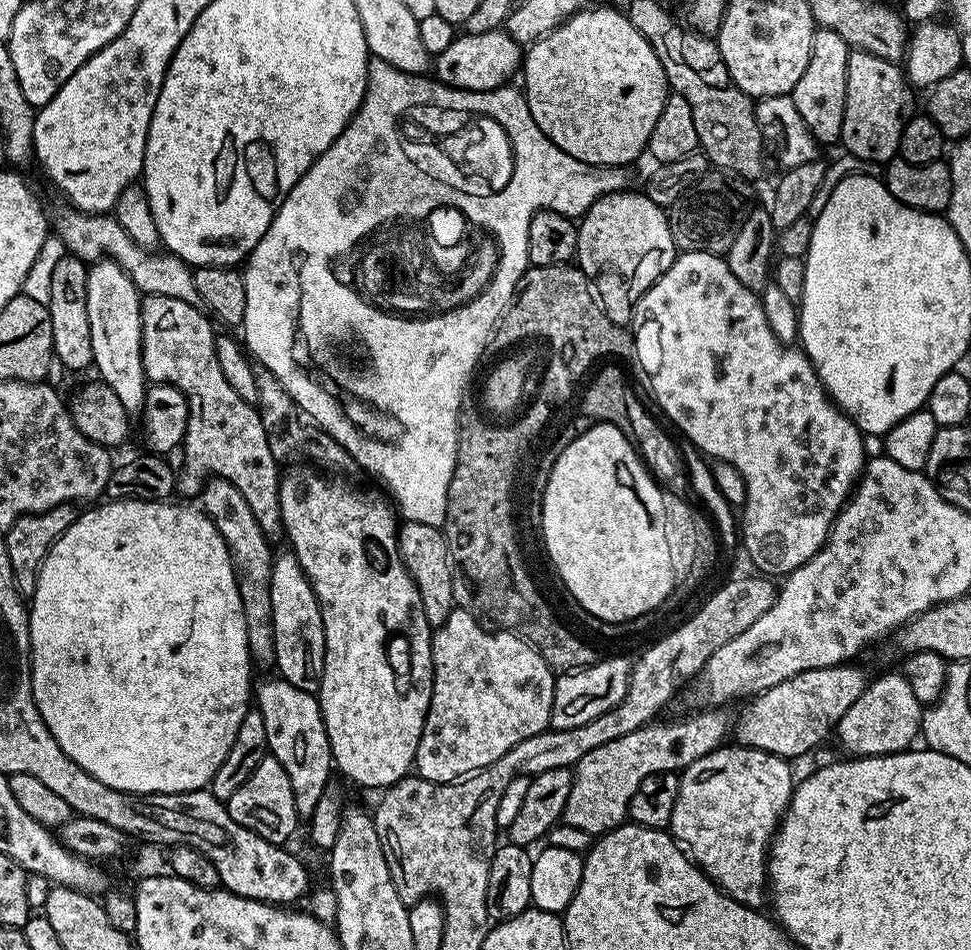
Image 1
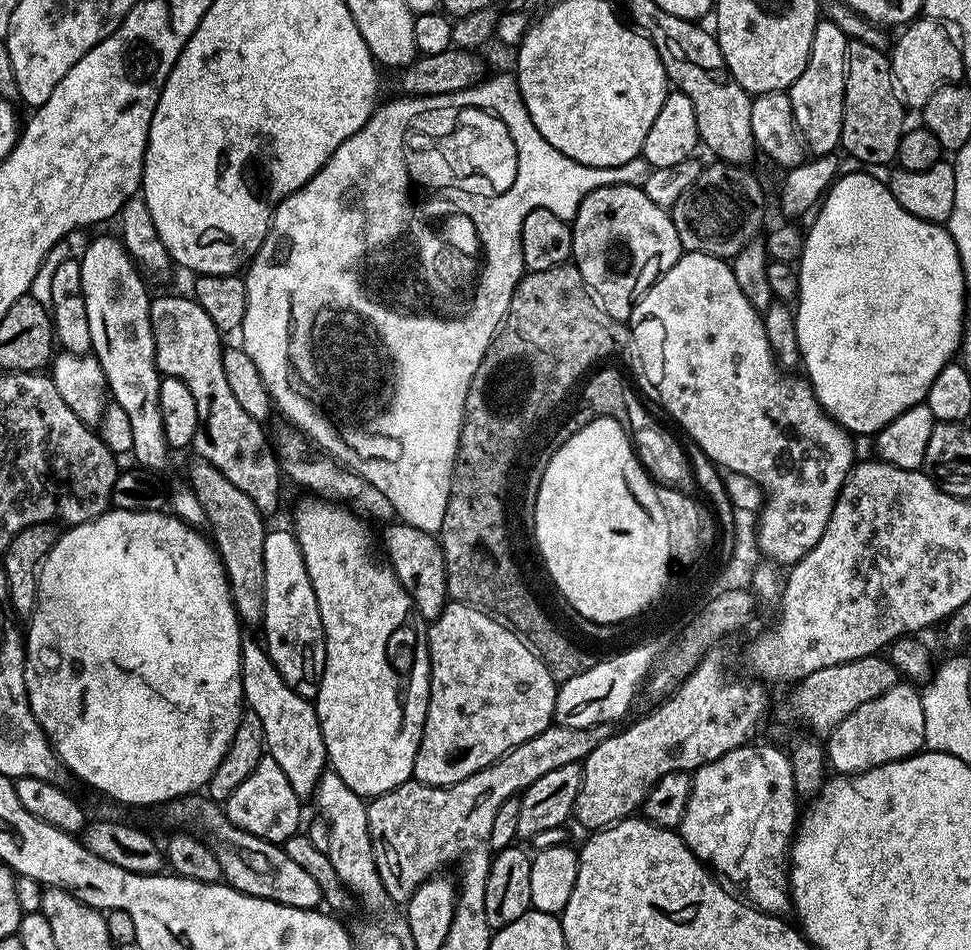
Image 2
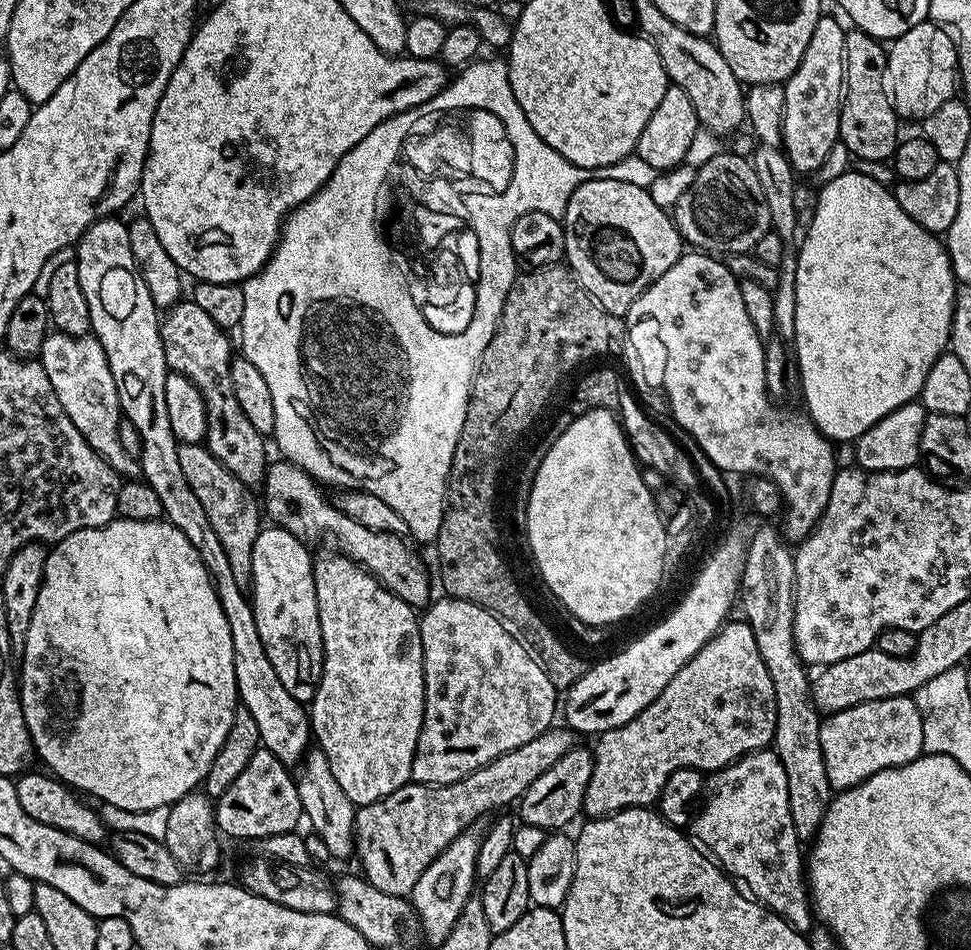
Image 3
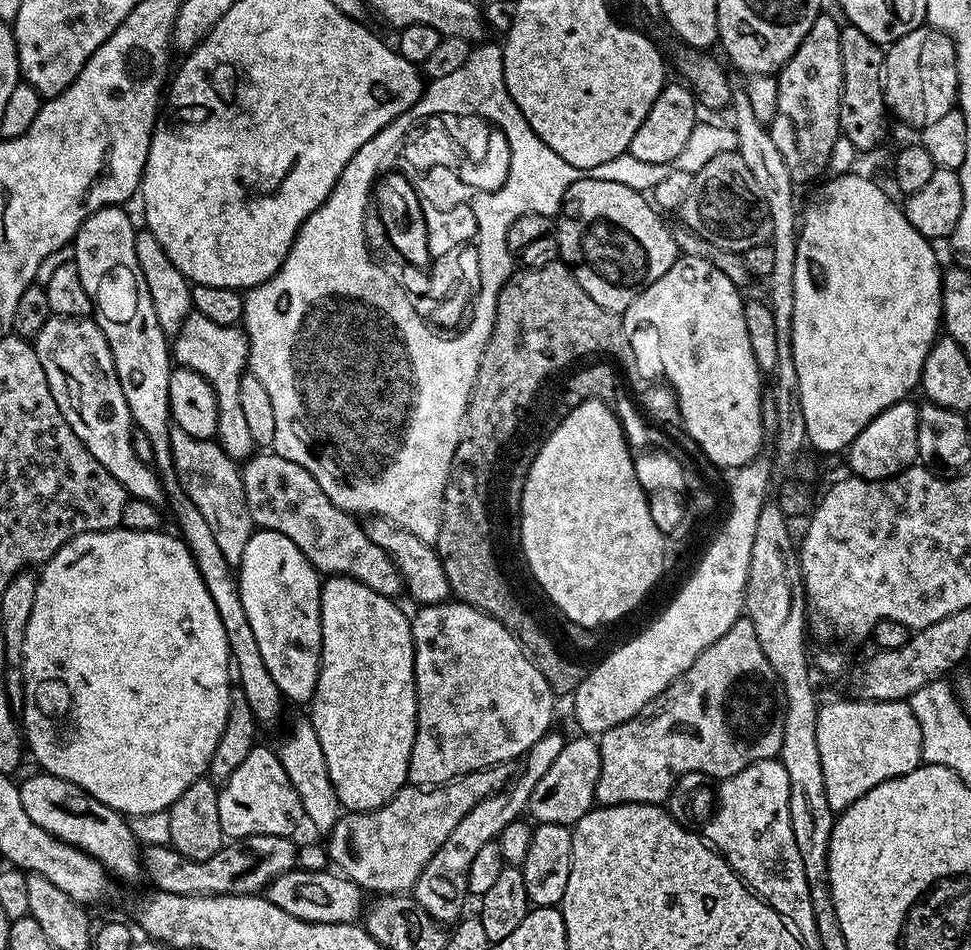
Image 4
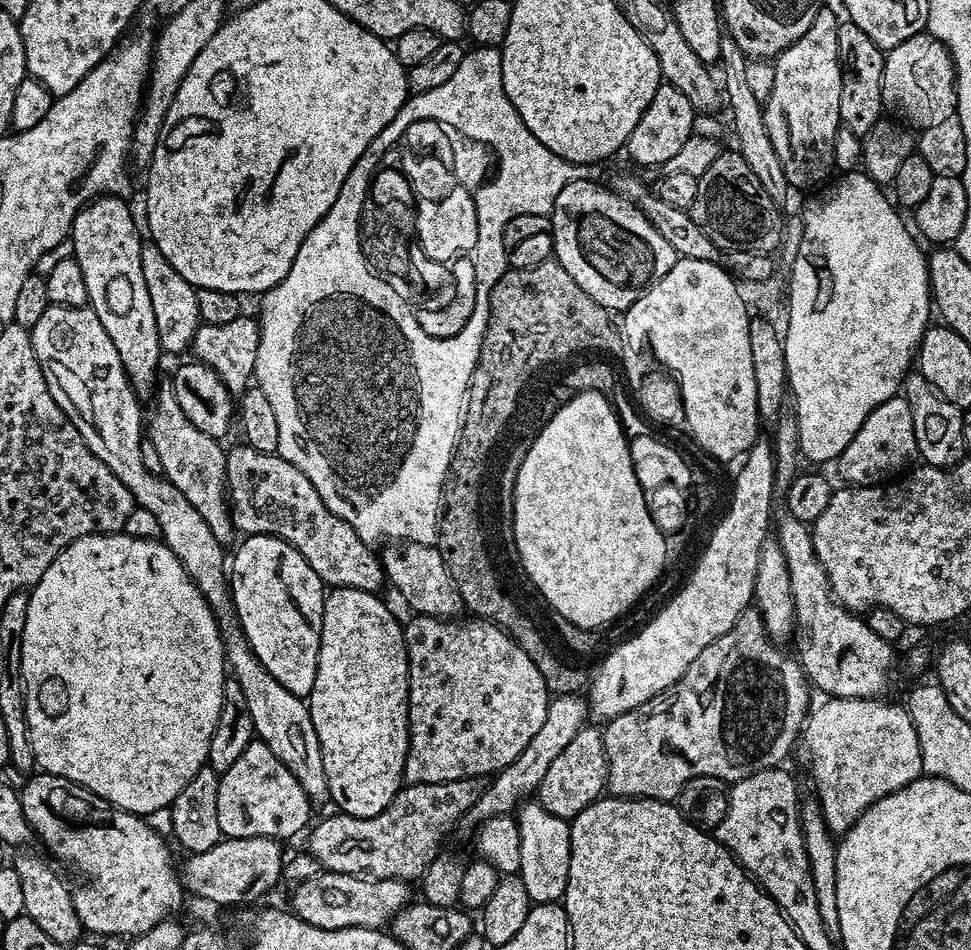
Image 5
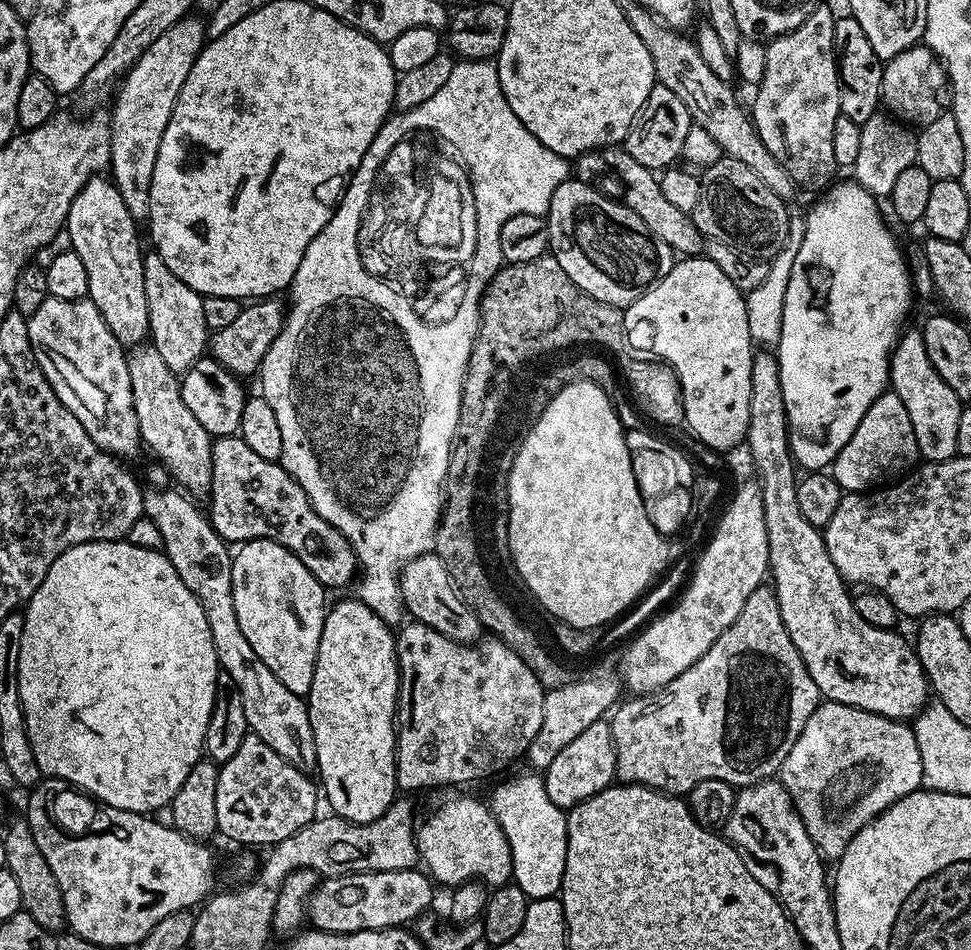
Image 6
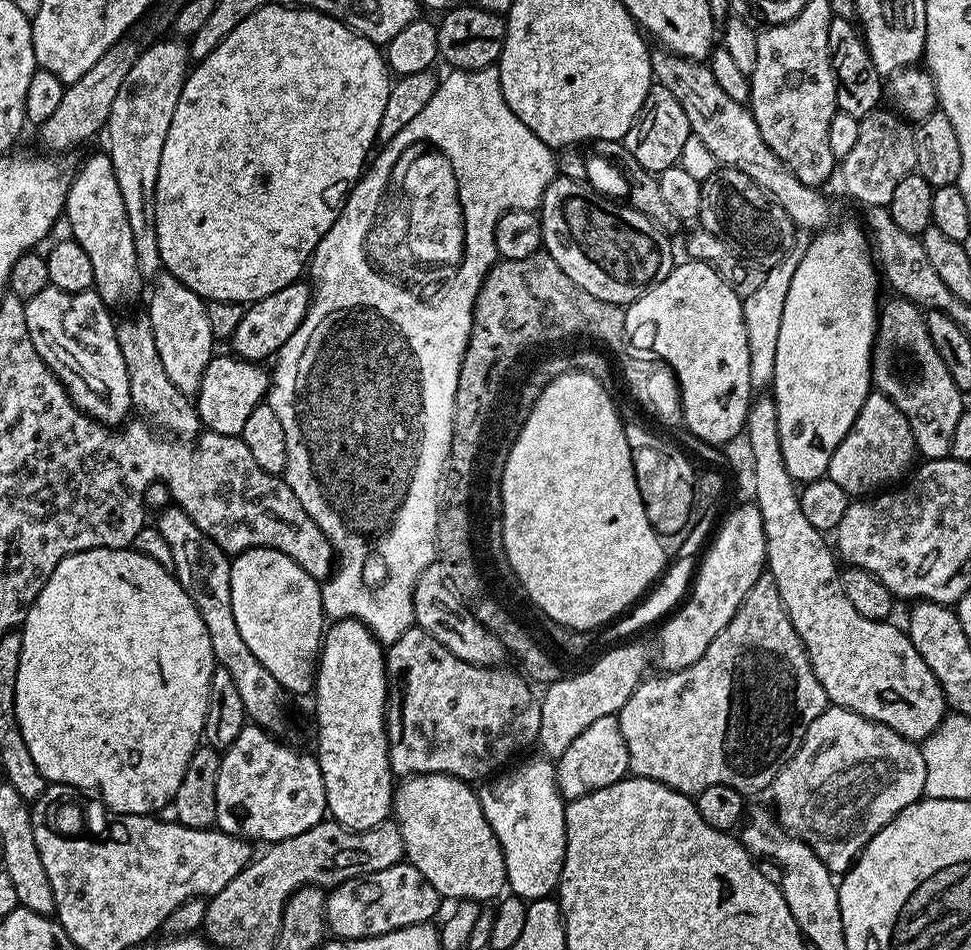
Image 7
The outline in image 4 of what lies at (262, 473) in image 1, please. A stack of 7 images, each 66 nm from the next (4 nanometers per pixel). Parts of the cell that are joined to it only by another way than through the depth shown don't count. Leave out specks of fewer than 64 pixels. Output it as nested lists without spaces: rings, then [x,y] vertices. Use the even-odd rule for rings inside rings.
[[[193,311],[176,331],[170,352],[179,367],[194,370],[210,382],[218,402],[216,438],[220,447],[231,460],[243,462],[249,459],[256,443],[250,438],[250,429],[243,416],[242,397],[238,395],[238,386],[248,368],[248,338],[243,327],[218,326],[218,322],[210,322],[210,318],[202,318],[202,314]]]

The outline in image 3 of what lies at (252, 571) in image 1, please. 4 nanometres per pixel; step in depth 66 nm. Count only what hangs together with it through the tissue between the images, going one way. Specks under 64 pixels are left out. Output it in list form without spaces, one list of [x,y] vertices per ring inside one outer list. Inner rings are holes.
[[[203,443],[180,444],[178,463],[182,466],[182,474],[186,474],[186,482],[190,482],[190,490],[194,490],[198,502],[202,502],[202,510],[206,510],[206,518],[210,518],[210,526],[214,526],[222,550],[226,550],[234,582],[241,589],[247,589],[252,582],[254,542],[262,527],[262,508],[252,497],[253,489],[239,481]]]

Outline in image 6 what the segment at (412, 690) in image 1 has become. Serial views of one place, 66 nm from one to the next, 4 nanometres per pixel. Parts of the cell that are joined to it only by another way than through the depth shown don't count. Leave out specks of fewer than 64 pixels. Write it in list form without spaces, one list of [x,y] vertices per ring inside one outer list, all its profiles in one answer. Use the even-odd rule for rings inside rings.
[[[358,598],[340,600],[333,608],[331,605],[324,613],[314,682],[310,682],[306,703],[310,726],[314,730],[316,772],[323,799],[324,796],[328,799],[332,807],[329,809],[335,815],[352,824],[374,822],[397,799],[396,703],[401,690],[396,636],[390,625]]]

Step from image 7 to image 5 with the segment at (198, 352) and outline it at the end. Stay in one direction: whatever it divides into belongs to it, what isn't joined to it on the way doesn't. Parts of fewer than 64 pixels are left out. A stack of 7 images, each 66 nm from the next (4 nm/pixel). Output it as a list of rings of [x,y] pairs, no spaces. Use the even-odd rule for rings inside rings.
[[[151,242],[141,243],[142,278],[146,281],[146,290],[150,294],[150,306],[154,306],[154,323],[158,326],[158,342],[161,353],[185,352],[192,347],[194,334],[200,329],[201,319],[198,314],[198,298],[196,289],[170,262],[166,262],[166,254],[158,250],[158,246]]]

